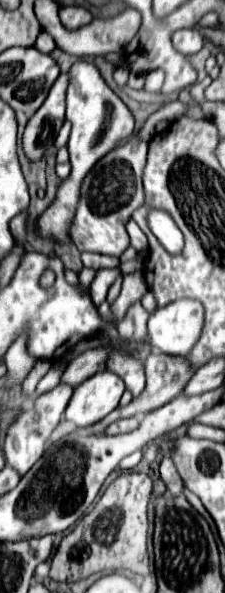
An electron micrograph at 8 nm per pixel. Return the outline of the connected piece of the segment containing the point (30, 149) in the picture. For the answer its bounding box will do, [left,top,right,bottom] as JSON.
[22,73,69,161]

